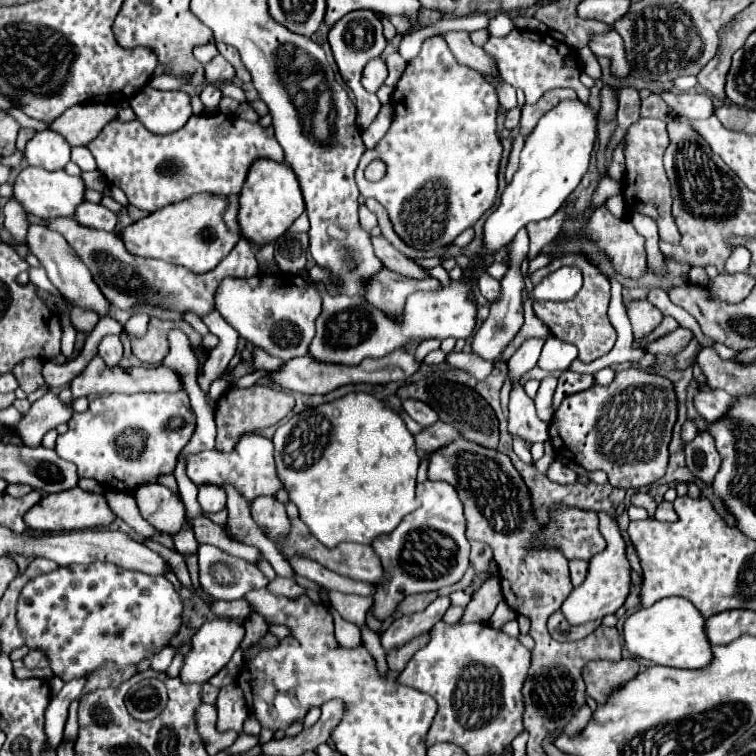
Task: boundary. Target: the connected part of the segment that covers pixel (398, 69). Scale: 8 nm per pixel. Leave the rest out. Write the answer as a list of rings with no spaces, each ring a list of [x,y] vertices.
[[[395,52],[395,54],[389,54],[385,62],[387,62],[387,68],[389,68],[389,76],[387,76],[385,84],[391,86],[391,88],[395,88],[395,84],[397,84],[399,78],[403,76],[403,70],[405,70],[407,62],[405,62],[397,52]]]

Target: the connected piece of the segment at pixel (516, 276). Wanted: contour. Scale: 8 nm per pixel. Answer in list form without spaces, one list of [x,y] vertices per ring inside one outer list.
[[[525,228],[519,230],[519,234],[513,238],[513,242],[507,248],[509,248],[509,272],[501,280],[501,298],[491,306],[489,318],[475,332],[473,344],[471,344],[471,352],[473,354],[481,356],[483,360],[493,360],[493,362],[501,360],[501,354],[503,354],[505,346],[515,338],[515,334],[523,326],[521,290],[525,288],[525,284],[523,284],[523,276],[521,276],[521,270],[519,268],[521,268],[521,262],[527,258],[527,252],[529,252],[529,236],[527,236],[527,230]]]

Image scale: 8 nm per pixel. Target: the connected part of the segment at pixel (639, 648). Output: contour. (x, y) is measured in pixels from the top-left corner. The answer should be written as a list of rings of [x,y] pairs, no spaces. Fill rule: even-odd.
[[[663,598],[649,608],[639,608],[623,624],[623,642],[629,654],[673,668],[703,668],[711,662],[711,644],[703,632],[705,618],[685,598]]]

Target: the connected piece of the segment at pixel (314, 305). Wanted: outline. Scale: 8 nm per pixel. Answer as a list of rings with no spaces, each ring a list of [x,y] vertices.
[[[257,274],[253,278],[225,278],[215,294],[215,308],[241,338],[281,360],[305,356],[315,336],[315,318],[321,312],[321,294],[297,274]]]

